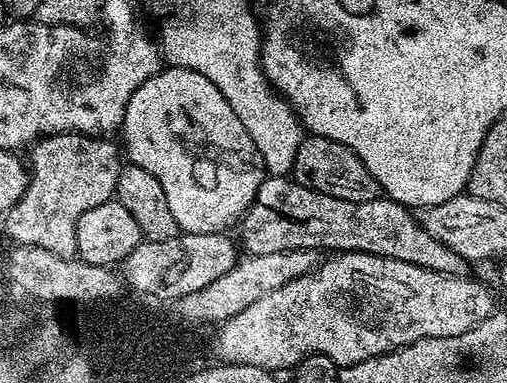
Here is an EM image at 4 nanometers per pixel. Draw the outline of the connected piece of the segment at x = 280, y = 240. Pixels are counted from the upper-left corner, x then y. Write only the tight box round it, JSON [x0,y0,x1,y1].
[240,176,468,275]

